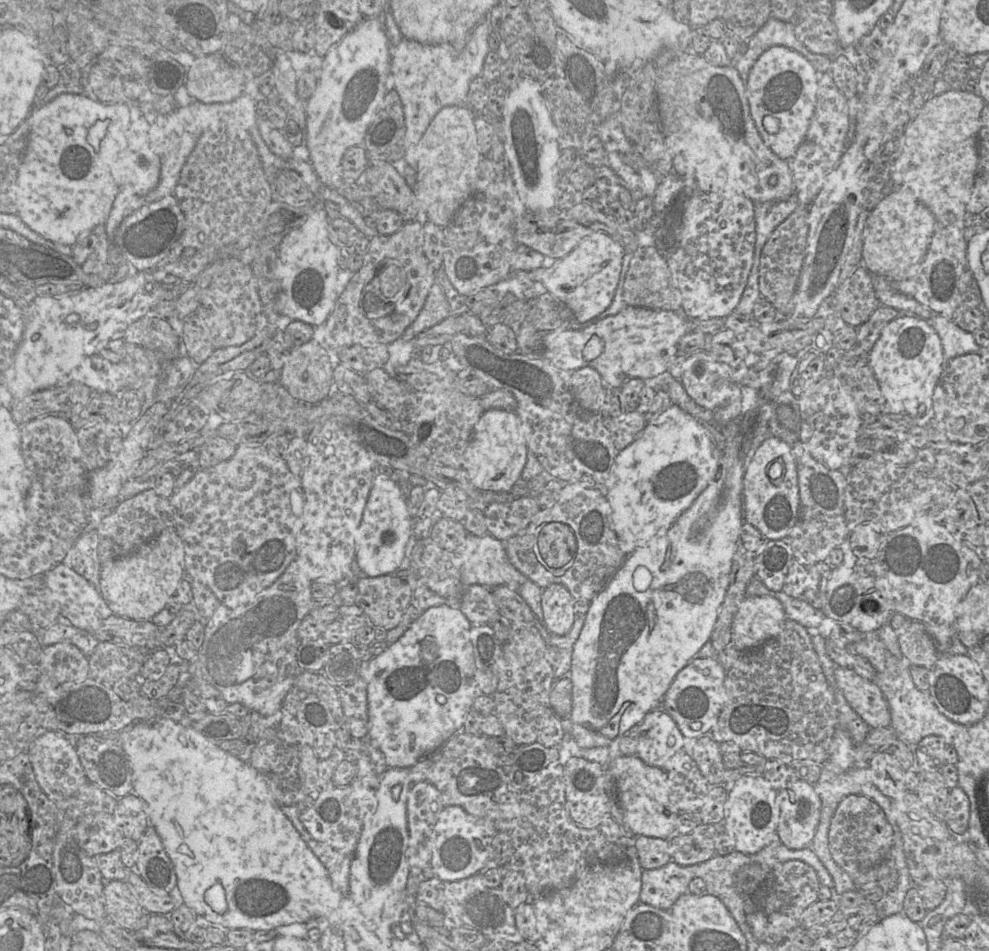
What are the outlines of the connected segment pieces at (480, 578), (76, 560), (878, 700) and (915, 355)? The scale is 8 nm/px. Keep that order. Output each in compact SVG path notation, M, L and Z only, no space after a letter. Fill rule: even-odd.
M468 534L458 553L464 587L479 584L489 588L507 586L518 591L528 578L508 559L503 542L487 534Z
M97 529L83 532L77 538L62 562L83 576L100 592L101 564L98 559L97 547Z
M839 666L835 667L834 676L849 705L871 729L890 727L891 713L887 700L874 681Z
M898 315L892 321L890 321L881 331L879 338L875 342L872 349L869 351L869 359L868 365L871 367L881 389L881 393L885 398L885 411L887 413L892 413L895 415L907 415L913 419L914 426L926 426L930 424L933 418L933 409L932 409L932 401L933 401L933 393L935 387L942 375L943 368L945 364L945 358L943 355L942 343L939 335L933 328L933 326L929 323L929 321L917 317L915 315Z

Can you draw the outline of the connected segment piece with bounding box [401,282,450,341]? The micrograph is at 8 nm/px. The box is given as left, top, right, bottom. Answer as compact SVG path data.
M435 282L417 318L405 330L401 338L404 341L413 341L419 333L439 324L449 316L448 300L439 283Z

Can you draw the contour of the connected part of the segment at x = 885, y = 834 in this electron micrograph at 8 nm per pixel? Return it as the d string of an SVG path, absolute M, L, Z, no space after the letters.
M857 794L842 799L831 818L829 848L834 861L852 879L888 859L892 845L893 827L876 802Z

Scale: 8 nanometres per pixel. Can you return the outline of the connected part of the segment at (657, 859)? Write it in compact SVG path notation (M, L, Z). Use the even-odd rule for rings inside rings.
M638 835L633 847L642 869L660 868L672 861L667 839Z

